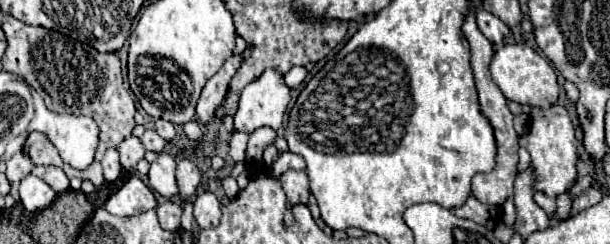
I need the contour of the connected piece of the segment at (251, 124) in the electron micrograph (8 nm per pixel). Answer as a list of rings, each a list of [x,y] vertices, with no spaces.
[[[265,70],[257,80],[241,92],[237,112],[233,116],[235,132],[255,132],[261,126],[277,130],[283,122],[291,90],[285,86],[277,70]]]

